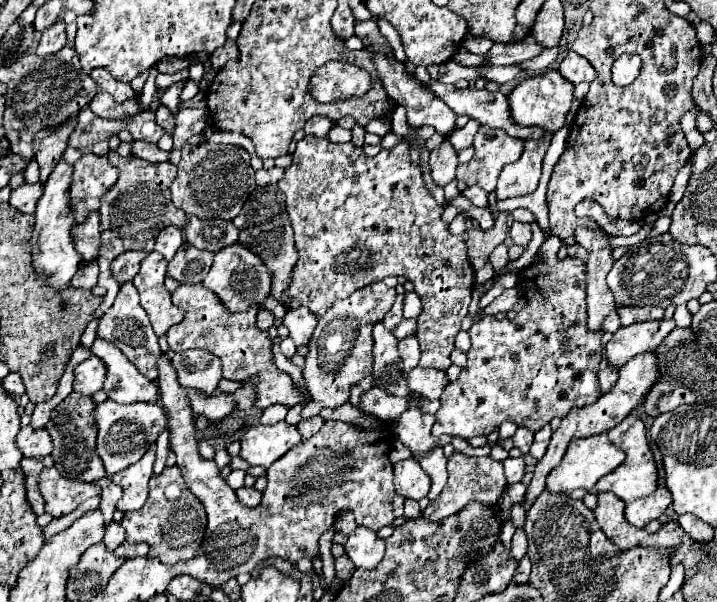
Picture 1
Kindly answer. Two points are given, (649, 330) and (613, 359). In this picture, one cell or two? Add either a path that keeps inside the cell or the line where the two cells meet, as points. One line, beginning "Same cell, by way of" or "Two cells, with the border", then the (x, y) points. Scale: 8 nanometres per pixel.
Same cell, by way of (631, 344)

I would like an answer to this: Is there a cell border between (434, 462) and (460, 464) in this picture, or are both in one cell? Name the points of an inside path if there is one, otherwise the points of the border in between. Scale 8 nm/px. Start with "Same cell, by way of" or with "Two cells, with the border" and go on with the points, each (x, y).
Two cells, with the border (431, 502), (440, 495), (442, 489), (446, 486), (449, 477), (447, 470), (449, 459)

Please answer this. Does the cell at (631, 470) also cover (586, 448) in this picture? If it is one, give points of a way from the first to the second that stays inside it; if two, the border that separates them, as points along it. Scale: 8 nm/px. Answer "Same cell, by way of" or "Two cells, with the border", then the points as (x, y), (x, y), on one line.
Two cells, with the border (593, 491), (596, 483), (602, 477), (612, 474), (612, 471), (623, 465), (626, 460), (624, 450), (616, 447), (610, 441), (608, 432)

